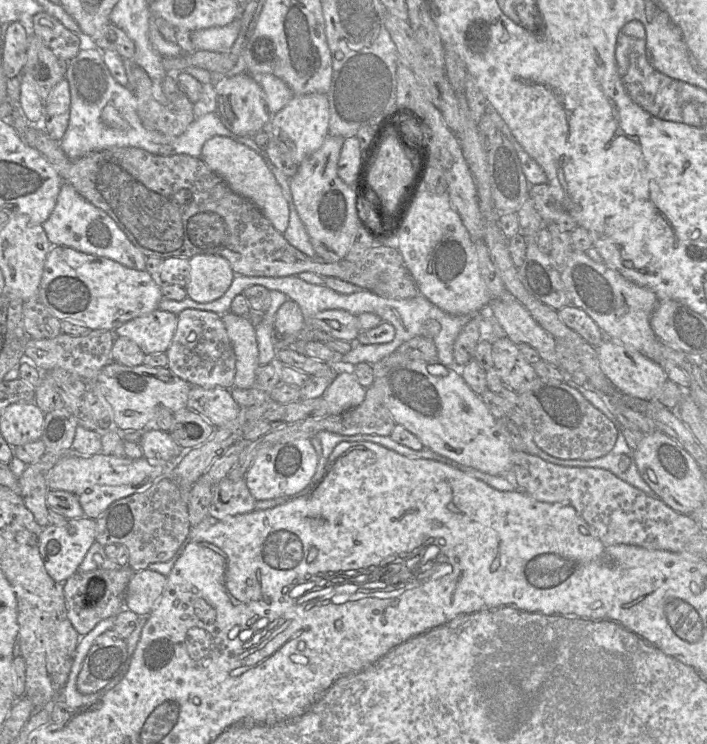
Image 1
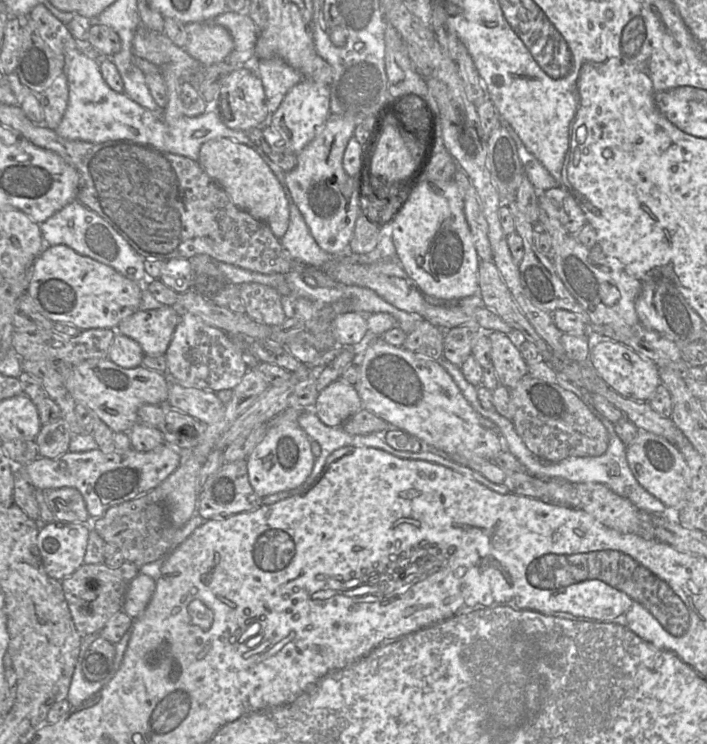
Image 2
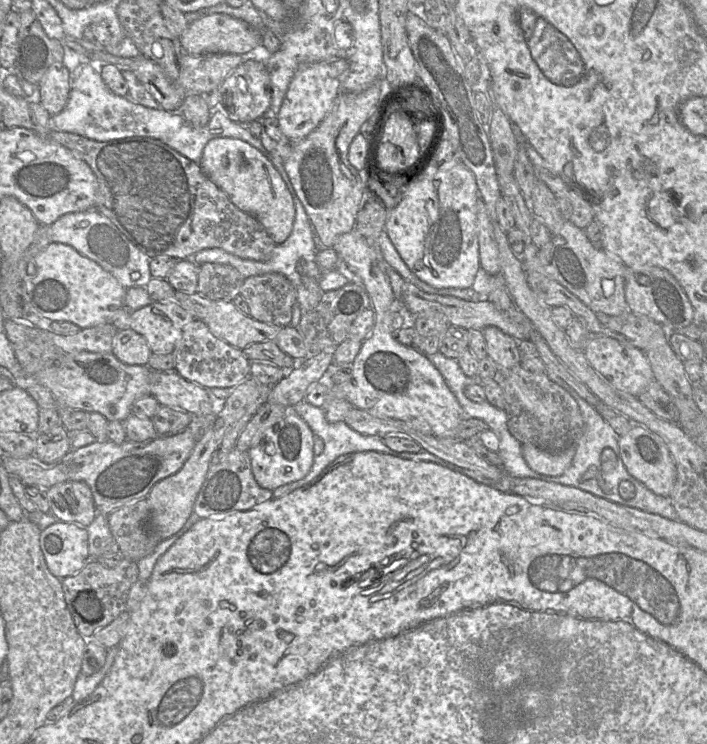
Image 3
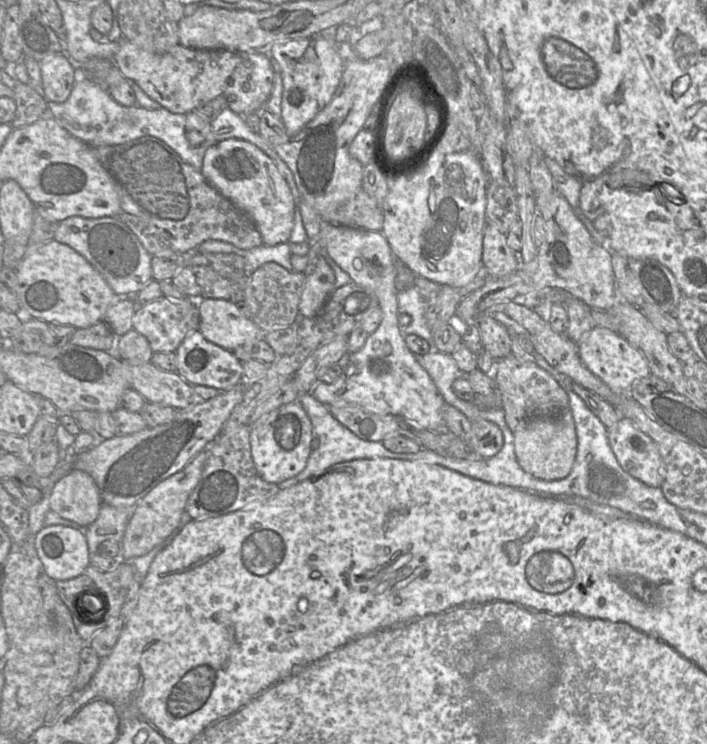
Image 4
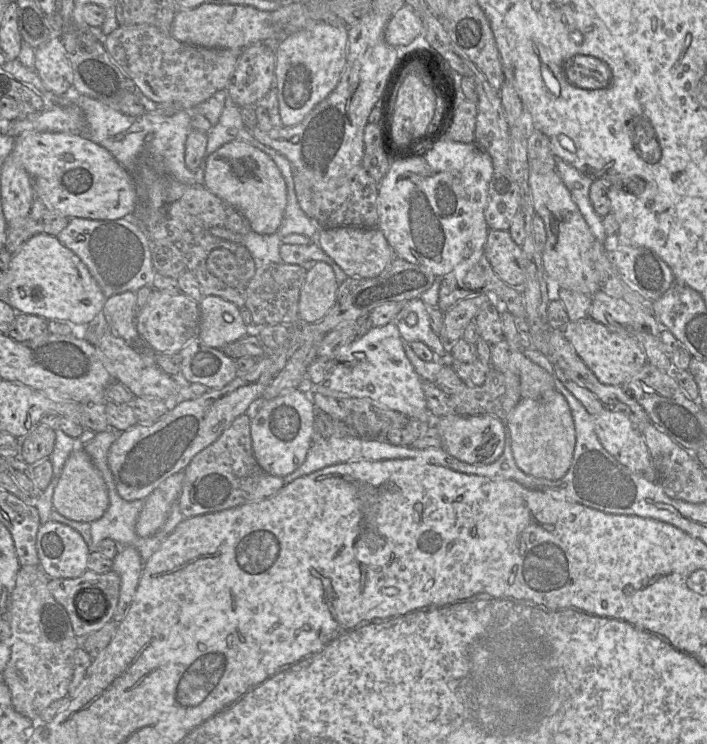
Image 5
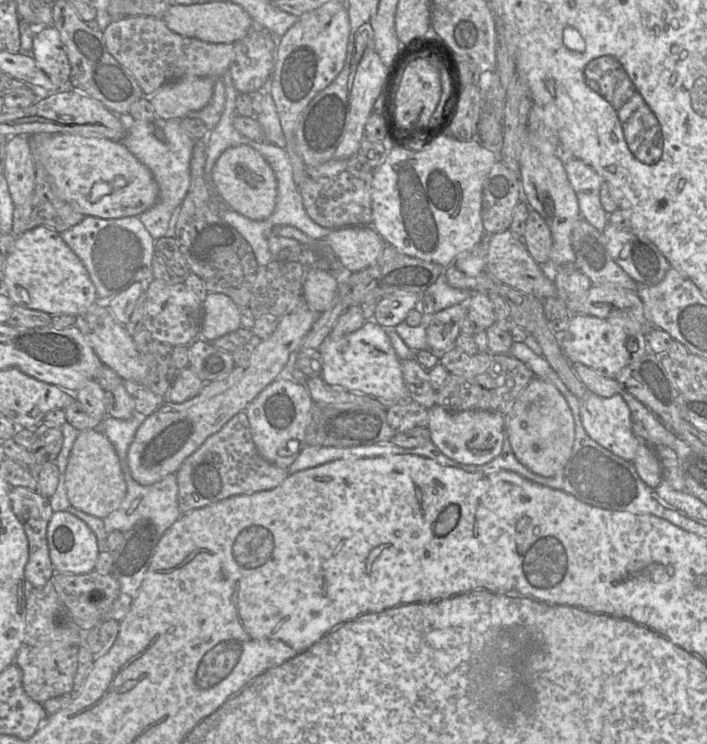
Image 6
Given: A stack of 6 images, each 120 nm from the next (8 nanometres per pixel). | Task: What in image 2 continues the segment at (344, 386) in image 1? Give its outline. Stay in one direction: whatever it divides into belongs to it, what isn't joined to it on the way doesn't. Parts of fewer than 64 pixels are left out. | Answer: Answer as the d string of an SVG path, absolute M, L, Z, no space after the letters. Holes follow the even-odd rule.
M339 378L319 392L313 411L325 425L337 427L362 408L355 387Z

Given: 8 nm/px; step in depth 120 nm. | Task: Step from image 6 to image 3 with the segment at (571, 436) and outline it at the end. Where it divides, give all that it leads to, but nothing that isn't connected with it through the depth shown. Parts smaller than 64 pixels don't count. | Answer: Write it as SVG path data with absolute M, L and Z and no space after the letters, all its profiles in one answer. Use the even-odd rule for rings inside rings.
M532 444L521 446L527 465L536 473L545 476L562 475L570 467L576 452L576 446L557 453L546 452Z

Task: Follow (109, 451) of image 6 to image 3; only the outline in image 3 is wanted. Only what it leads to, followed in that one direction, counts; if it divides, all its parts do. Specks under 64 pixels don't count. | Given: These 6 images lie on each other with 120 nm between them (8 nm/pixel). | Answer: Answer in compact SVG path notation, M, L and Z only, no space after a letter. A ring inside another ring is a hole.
M81 481L57 483L47 490L50 513L58 520L88 527L98 514L89 486Z

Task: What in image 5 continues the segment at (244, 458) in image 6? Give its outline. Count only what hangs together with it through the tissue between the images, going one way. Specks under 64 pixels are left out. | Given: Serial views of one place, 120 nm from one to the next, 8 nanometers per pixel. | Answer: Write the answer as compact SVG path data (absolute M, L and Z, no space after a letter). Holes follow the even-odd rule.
M249 415L237 417L215 442L196 454L183 470L179 506L184 518L269 498L284 486L283 477L265 472L255 459L250 425Z

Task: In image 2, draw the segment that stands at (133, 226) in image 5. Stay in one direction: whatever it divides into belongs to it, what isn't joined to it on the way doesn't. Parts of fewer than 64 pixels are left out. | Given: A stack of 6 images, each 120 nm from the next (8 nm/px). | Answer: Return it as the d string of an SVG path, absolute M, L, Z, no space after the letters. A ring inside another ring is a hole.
M78 200L70 202L39 225L46 244L67 245L80 255L112 267L128 279L141 284L145 282L145 258L139 255L105 219ZM128 268L134 269L134 273L130 274Z

